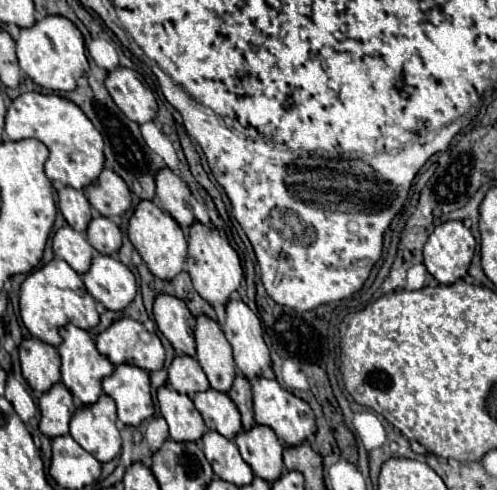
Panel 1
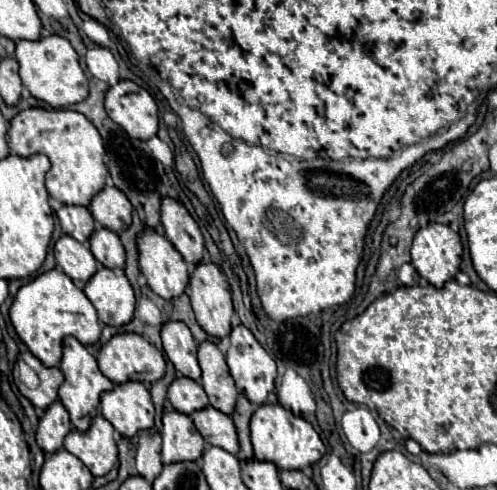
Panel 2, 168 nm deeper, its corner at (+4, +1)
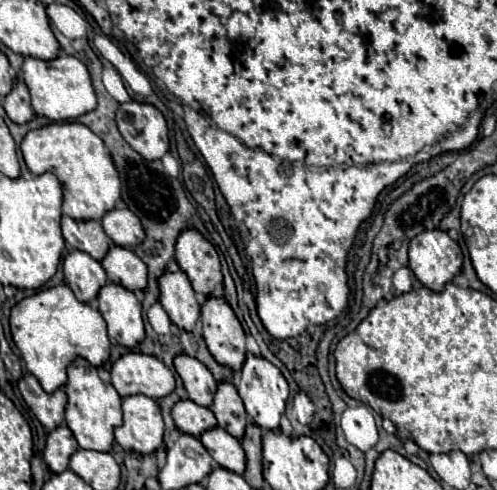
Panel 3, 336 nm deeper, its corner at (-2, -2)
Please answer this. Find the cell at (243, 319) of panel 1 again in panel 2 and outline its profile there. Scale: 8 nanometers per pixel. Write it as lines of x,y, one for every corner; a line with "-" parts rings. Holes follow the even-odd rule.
246,326
232,328
230,334
230,350
226,354
226,362
230,368
230,374
236,382
236,388
256,406
266,404
268,394
274,390
276,380
276,362
268,356
268,352
258,344
258,340
252,336
252,332

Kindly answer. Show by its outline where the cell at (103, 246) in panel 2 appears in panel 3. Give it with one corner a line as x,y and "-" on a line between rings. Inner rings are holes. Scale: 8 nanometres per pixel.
112,245
102,259
102,267
112,283
124,285
130,291
146,287
146,265
130,247

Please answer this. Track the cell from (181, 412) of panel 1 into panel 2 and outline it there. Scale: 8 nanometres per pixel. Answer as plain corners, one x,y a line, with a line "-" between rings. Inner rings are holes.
166,412
162,430
162,464
196,462
204,454
204,438
196,434
190,416
182,412

